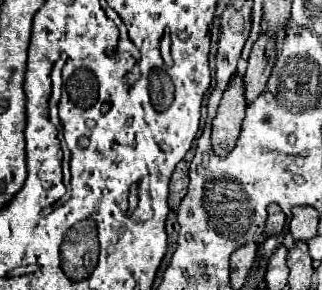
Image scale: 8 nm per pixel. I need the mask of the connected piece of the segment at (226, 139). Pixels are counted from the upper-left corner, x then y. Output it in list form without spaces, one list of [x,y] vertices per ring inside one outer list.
[[[236,75],[224,91],[218,113],[212,121],[212,149],[216,157],[228,157],[234,149],[240,135],[240,125],[244,121],[244,111],[244,81]]]

